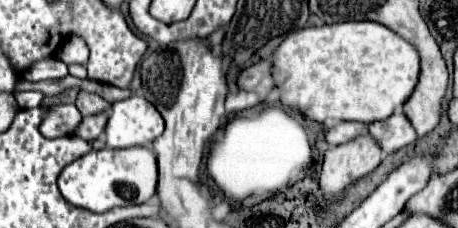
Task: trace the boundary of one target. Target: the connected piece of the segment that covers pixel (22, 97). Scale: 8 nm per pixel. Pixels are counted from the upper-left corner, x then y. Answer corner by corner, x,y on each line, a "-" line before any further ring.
18,92
16,94
20,108
36,108
36,106
40,106
42,98
44,98
42,92

